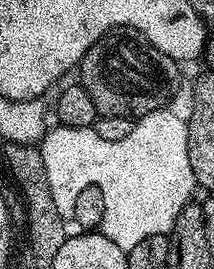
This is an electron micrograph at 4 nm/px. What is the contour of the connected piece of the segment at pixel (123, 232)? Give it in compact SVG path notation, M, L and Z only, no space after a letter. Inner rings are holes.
M167 109L151 111L135 120L134 126L122 141L104 141L92 127L61 127L45 130L43 139L49 143L76 143L76 147L92 147L96 151L96 163L104 163L104 188L100 190L106 201L116 196L116 203L104 206L104 220L99 230L112 231L110 241L123 247L125 252L134 249L138 241L155 235L168 235L178 213L187 203L193 202L192 191L197 190L194 169L190 169L188 156L188 125L178 121ZM110 173L117 179L116 188L110 183Z

